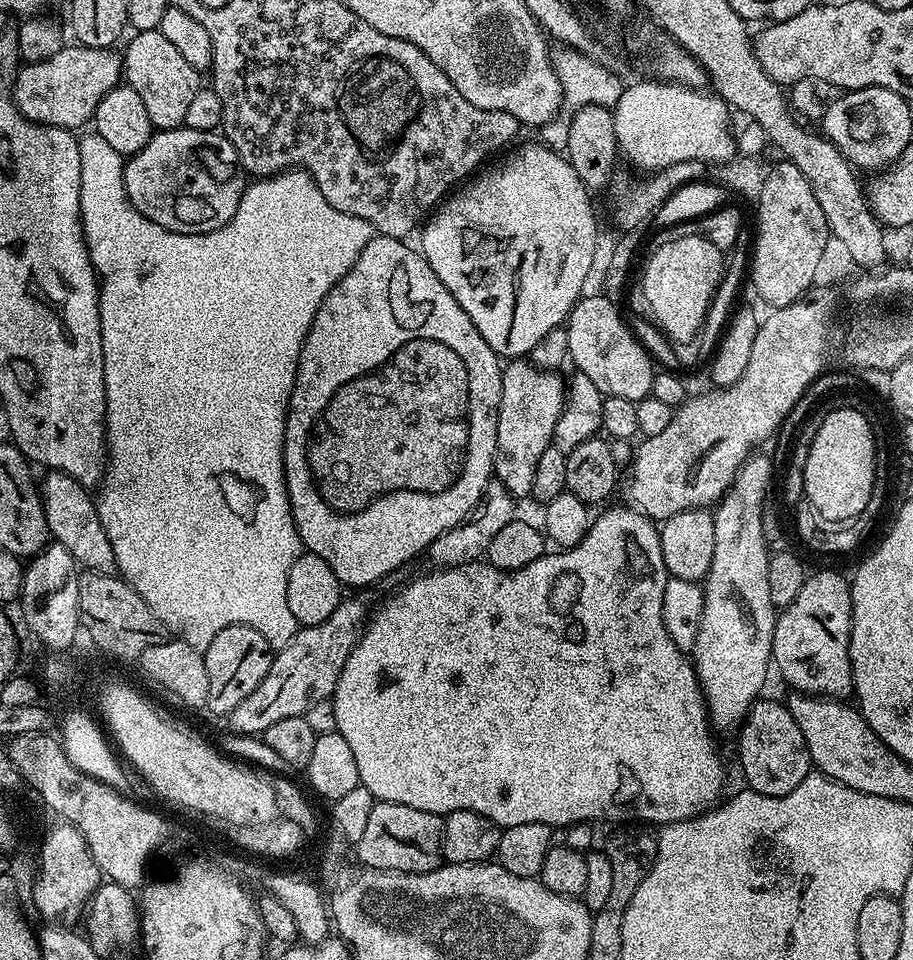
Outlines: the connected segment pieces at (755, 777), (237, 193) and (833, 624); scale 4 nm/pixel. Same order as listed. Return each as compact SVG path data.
M767 698L757 700L739 725L739 732L736 752L740 755L740 768L744 771L743 783L758 794L790 794L790 790L794 790L794 786L813 771L812 759L806 750L806 738L802 738L802 730L798 722L794 722L787 703L780 701L779 704Z
M181 126L153 131L150 142L146 142L146 146L142 146L142 150L133 156L127 157L124 181L130 202L146 218L171 232L202 234L218 230L234 218L246 187L246 173L227 136L219 131L190 130Z
M816 572L805 579L798 598L776 617L772 664L797 693L825 698L853 695L850 634L852 633L852 585L840 572Z

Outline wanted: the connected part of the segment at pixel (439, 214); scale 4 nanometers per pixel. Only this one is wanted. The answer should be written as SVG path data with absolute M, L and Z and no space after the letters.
M534 142L534 144L526 145L525 148L518 149L513 156L507 156L503 157L505 160L501 164L493 163L491 167L484 170L489 170L489 172L481 171L463 189L465 192L461 196L449 195L427 217L426 223L419 233L421 236L418 248L430 266L430 270L434 270L434 274L438 274L442 286L446 286L446 290L450 290L450 294L454 294L458 306L462 306L462 310L466 310L466 314L470 318L470 322L474 322L478 334L482 334L482 338L486 338L486 342L494 349L497 356L524 358L532 353L534 346L538 346L538 342L542 342L542 338L546 338L546 334L550 334L550 330L561 327L567 321L568 316L572 313L572 307L575 306L577 300L581 299L582 293L585 291L585 289L583 290L584 283L587 282L588 275L592 272L592 263L596 260L596 212L592 209L591 198L588 197L591 196L589 188L580 181L574 166L570 166L570 162L561 153L548 148L544 143Z

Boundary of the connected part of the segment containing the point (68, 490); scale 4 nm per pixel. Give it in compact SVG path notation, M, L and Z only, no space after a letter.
M49 471L45 476L48 477L44 481L41 479L38 487L49 537L55 543L66 546L84 572L113 575L116 572L114 550L110 547L110 538L106 538L106 530L102 530L93 493L65 472Z

